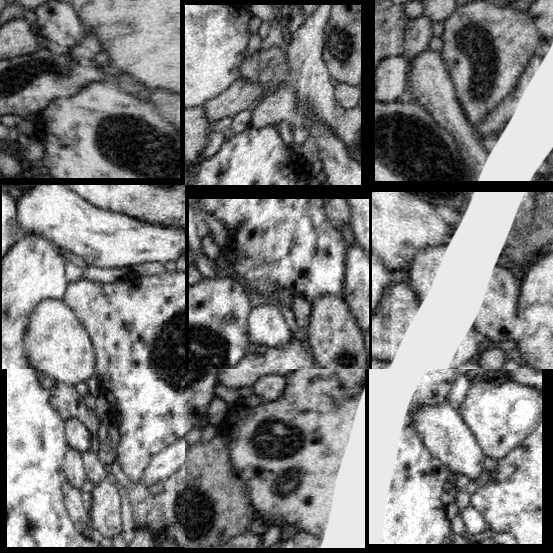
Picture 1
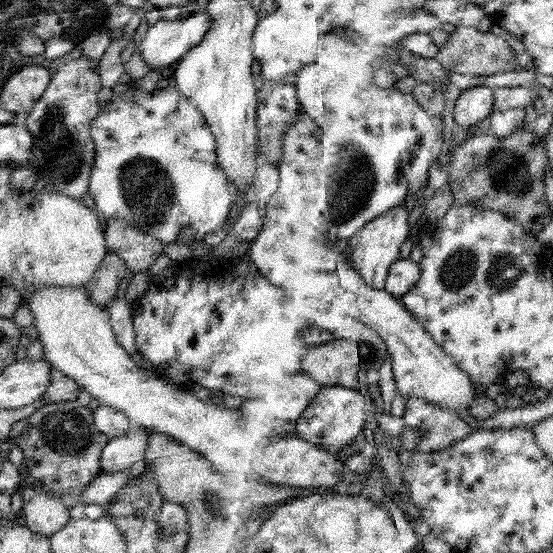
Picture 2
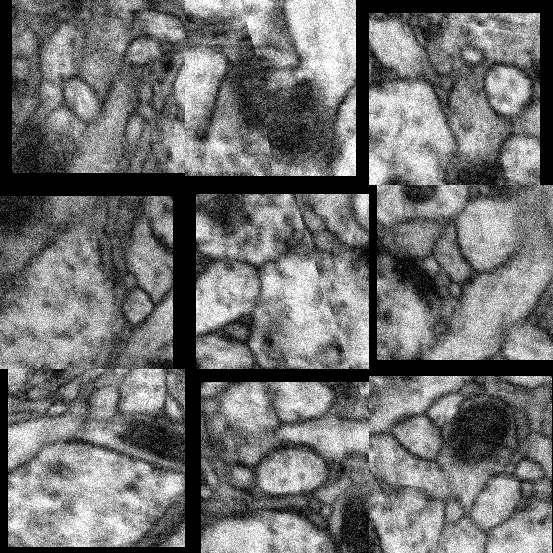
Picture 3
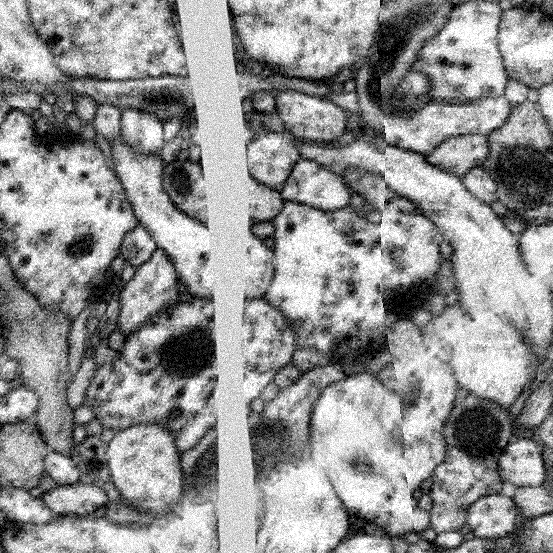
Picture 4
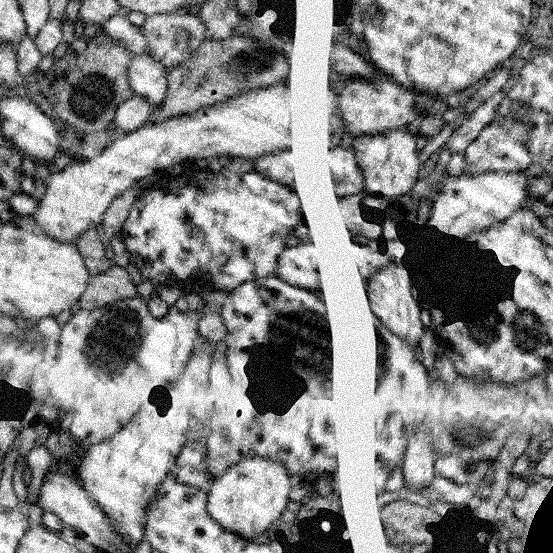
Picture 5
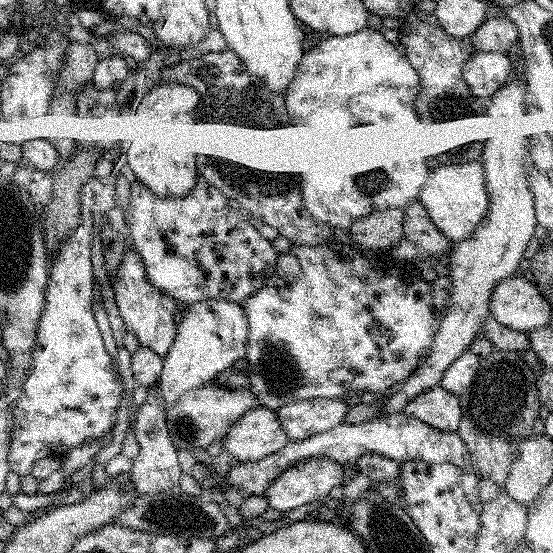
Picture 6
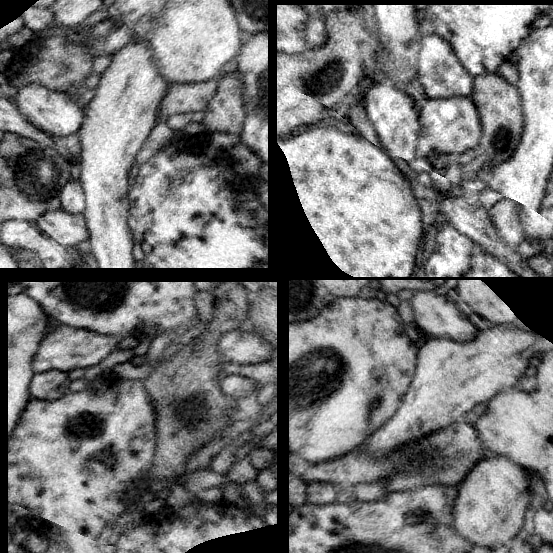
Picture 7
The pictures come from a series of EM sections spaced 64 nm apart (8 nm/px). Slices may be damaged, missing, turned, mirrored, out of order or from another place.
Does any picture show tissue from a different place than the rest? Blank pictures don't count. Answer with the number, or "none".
none

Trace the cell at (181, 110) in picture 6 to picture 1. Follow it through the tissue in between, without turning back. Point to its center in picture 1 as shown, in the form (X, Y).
(59, 351)

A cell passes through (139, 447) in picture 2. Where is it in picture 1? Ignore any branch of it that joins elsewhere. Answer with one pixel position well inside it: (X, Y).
(392, 80)

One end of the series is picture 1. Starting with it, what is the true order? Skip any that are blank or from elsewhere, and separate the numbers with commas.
1, 5, 2, 7, 4, 3, 6

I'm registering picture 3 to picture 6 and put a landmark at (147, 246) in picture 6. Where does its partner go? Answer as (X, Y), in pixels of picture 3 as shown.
(159, 206)

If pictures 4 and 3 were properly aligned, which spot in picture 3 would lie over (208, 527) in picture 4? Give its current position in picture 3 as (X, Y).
(271, 31)

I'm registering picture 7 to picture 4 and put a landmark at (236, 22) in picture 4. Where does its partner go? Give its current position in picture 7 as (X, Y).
(414, 249)

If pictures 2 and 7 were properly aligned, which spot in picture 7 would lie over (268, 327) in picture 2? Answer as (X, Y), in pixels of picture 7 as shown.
(223, 263)

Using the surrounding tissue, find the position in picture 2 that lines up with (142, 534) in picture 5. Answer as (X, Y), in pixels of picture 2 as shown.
(249, 26)

